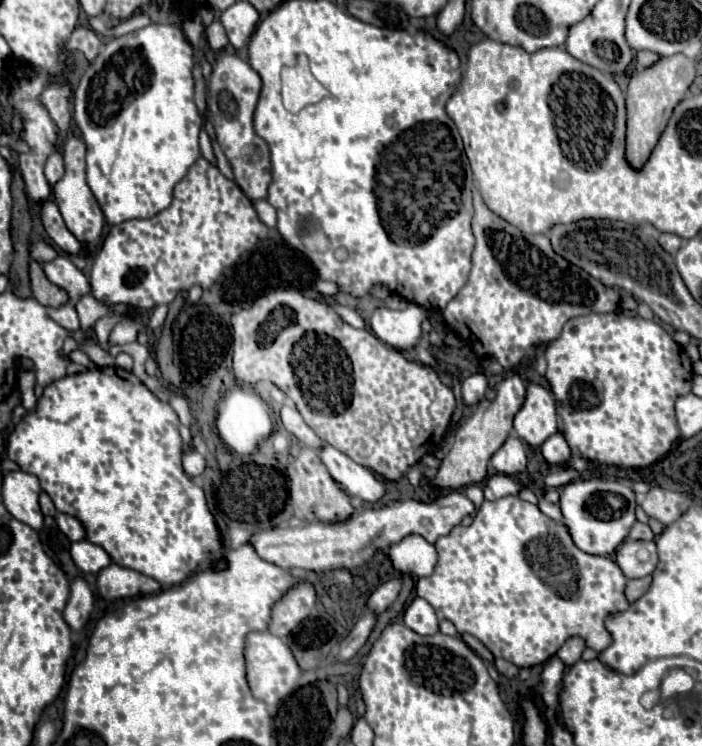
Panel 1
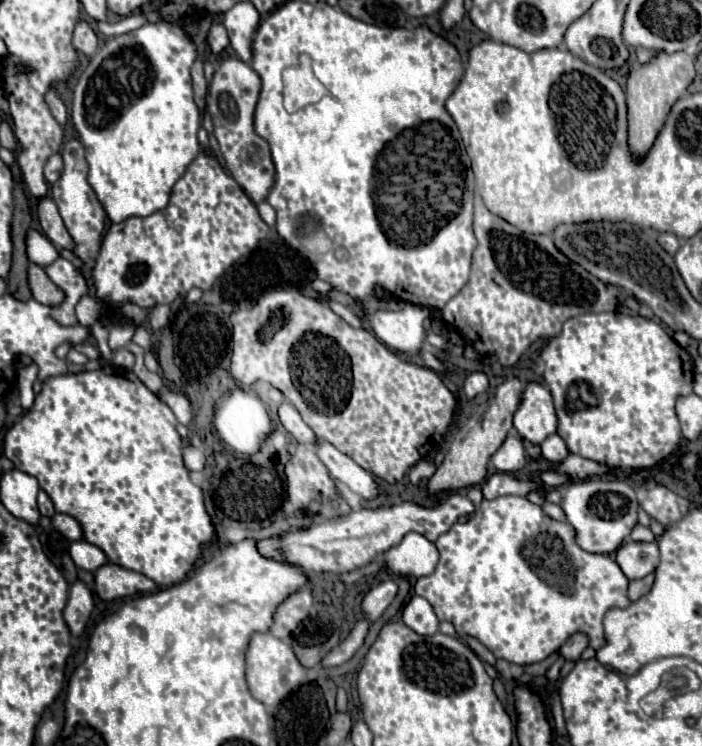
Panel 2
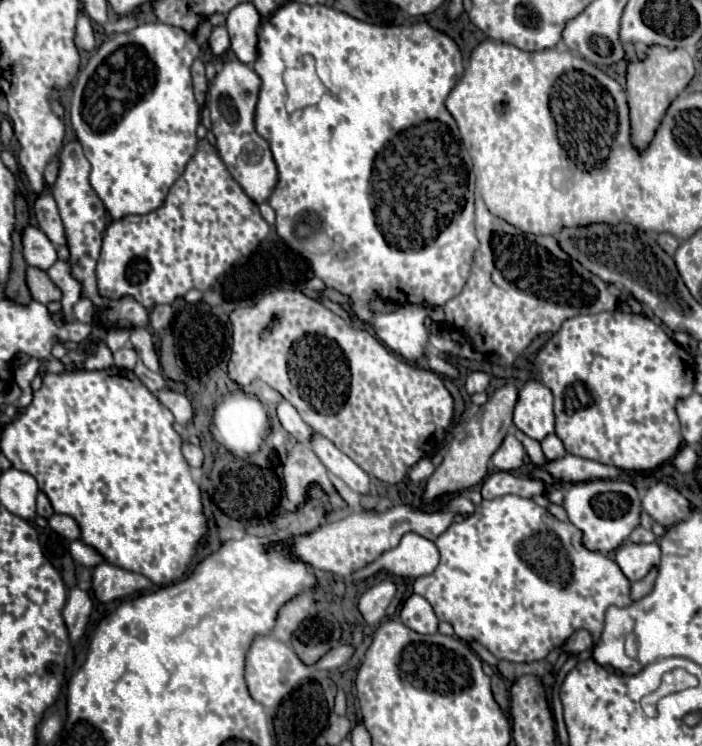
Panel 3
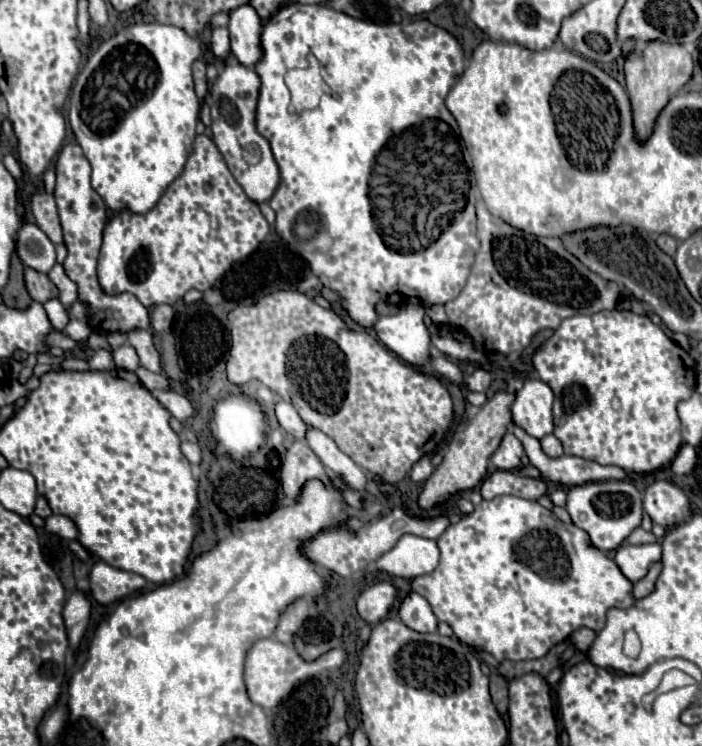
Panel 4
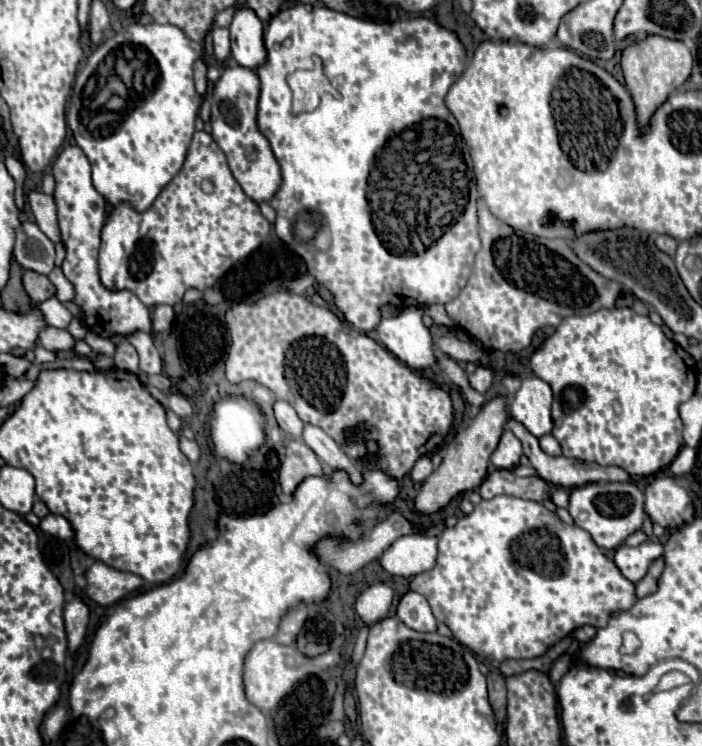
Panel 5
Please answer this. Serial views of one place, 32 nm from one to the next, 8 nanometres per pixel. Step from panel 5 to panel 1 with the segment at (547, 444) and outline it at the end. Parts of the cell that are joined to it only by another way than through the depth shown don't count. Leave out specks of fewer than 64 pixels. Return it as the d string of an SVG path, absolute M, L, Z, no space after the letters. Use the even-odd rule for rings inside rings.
M552 434L542 446L540 446L540 452L542 456L550 462L550 464L556 464L556 466L562 466L568 462L568 458L572 456L566 440L562 434Z

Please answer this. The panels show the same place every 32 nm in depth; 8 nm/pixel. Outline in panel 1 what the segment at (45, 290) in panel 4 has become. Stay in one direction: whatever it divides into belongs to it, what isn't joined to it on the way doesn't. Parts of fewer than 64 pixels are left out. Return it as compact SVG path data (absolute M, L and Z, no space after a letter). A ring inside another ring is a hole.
M30 266L30 284L32 284L34 298L44 306L58 308L58 306L66 304L66 300L68 300L68 294L46 278L42 266Z

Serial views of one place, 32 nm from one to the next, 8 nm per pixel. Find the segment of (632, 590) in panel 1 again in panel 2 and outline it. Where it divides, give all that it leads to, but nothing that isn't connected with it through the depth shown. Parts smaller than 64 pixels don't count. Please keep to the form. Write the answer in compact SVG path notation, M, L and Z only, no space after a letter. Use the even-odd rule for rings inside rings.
M654 572L648 574L648 576L644 576L644 580L632 580L630 588L628 588L628 598L630 600L638 600L640 596L644 596L644 594L650 592L652 584L654 584Z

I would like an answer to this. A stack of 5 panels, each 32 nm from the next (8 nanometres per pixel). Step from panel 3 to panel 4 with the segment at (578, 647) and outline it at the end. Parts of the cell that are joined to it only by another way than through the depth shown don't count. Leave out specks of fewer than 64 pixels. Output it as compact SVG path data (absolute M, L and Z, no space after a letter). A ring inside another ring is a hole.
M578 628L578 630L572 632L572 636L570 636L570 640L574 642L574 646L576 646L578 650L586 650L586 648L592 644L594 638L596 638L596 632L590 630L590 628Z

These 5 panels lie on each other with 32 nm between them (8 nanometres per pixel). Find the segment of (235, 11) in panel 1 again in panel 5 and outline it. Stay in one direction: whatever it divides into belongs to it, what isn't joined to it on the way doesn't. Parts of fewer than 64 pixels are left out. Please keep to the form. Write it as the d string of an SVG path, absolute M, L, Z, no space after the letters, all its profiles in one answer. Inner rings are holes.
M242 8L236 12L230 24L230 38L232 38L232 58L244 66L256 70L266 62L266 46L264 46L264 24L260 18Z

